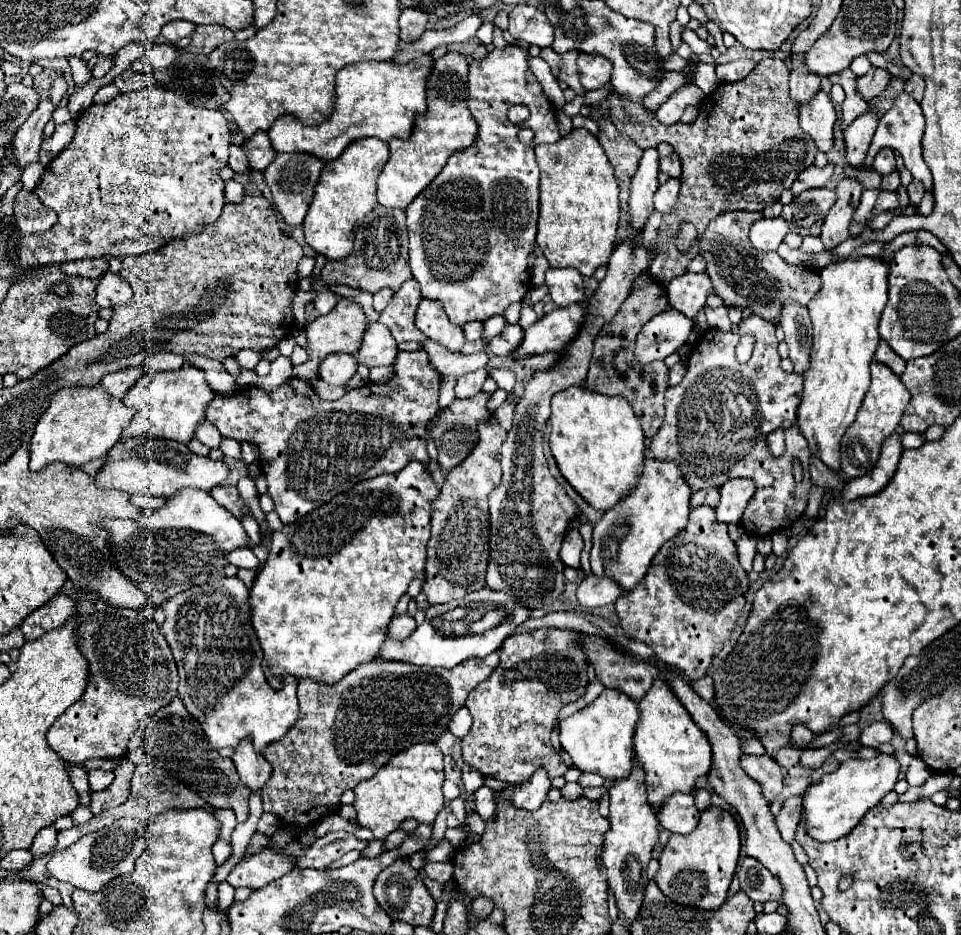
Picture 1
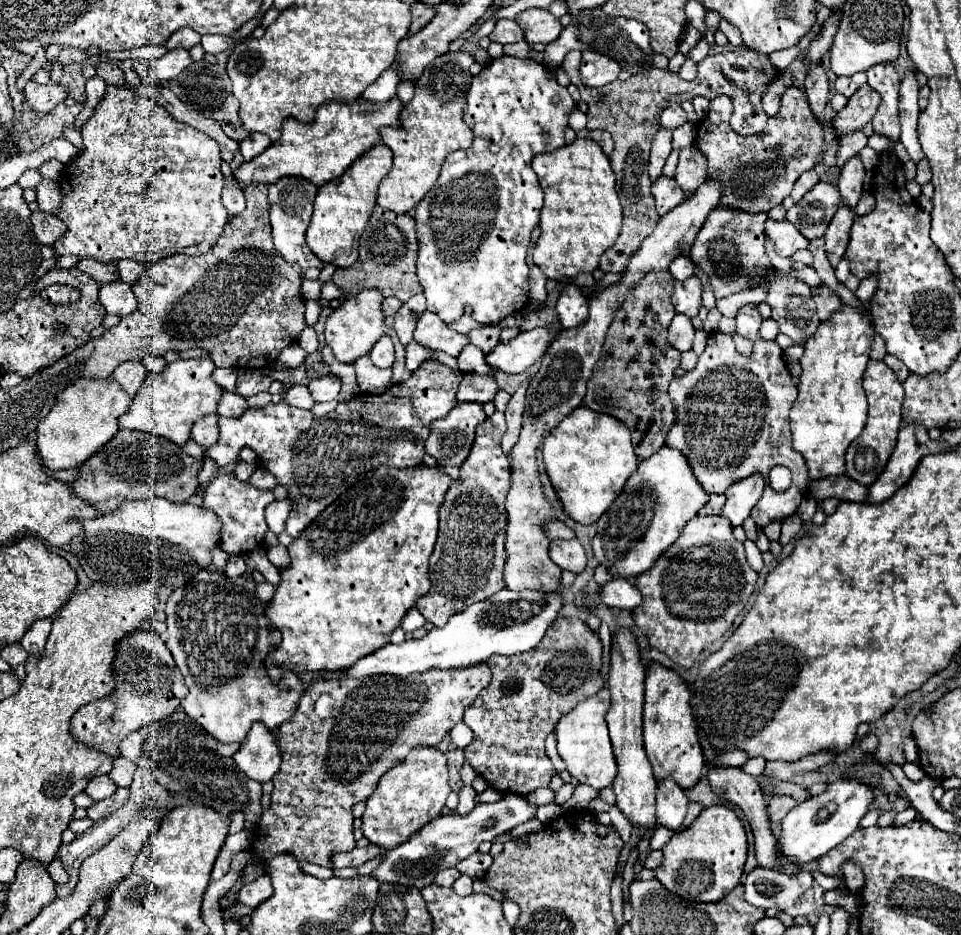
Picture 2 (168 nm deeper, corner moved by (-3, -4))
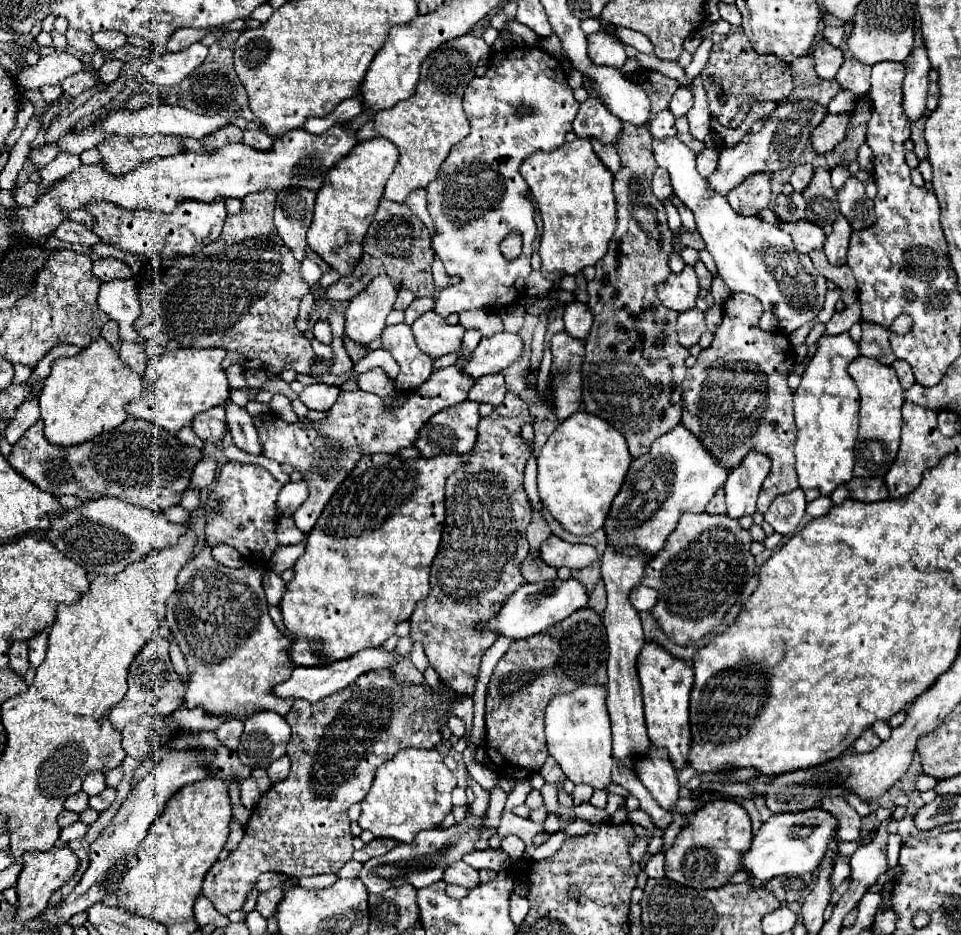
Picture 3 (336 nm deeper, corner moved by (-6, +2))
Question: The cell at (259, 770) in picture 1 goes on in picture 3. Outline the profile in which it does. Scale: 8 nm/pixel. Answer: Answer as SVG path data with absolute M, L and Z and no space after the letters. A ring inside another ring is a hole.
M253 713L251 719L245 719L241 745L237 749L239 759L249 767L267 769L275 759L285 755L289 735L287 721L277 713Z

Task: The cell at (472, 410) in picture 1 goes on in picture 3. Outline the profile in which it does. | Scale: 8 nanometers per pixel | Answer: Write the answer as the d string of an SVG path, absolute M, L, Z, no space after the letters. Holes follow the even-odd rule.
M469 399L443 409L421 427L413 447L421 457L435 457L441 453L465 455L477 441L479 419L479 403Z

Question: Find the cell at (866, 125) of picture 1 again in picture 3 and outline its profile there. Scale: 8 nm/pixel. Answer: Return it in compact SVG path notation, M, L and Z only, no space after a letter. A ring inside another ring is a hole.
M849 177L847 185L839 191L839 209L849 221L853 231L869 229L875 225L875 211L873 201L867 199L863 183L859 183L855 177Z

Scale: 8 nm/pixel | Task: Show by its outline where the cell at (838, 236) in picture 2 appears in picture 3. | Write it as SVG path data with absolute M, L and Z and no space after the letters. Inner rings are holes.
M839 215L833 223L833 233L827 237L825 247L823 247L831 265L845 265L849 237L851 237L851 227L847 225L847 219Z

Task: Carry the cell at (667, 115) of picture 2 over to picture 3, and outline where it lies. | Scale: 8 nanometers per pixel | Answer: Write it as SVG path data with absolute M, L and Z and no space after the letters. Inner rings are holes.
M679 87L669 103L669 111L675 115L675 117L683 117L687 115L687 111L691 109L693 105L693 93L689 87Z

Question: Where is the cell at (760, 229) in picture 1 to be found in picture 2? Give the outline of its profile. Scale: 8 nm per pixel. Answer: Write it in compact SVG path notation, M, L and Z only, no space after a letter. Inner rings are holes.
M768 219L764 235L774 243L774 251L782 257L790 257L794 251L808 247L808 239L804 239L804 235L800 235L800 231L796 231L788 219L780 223Z

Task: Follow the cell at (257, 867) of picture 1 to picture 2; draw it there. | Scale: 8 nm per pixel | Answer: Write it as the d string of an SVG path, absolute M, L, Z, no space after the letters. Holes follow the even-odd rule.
M258 875L254 881L242 885L242 889L238 891L238 901L248 905L248 907L256 907L260 905L260 901L266 901L272 895L272 881L270 875Z

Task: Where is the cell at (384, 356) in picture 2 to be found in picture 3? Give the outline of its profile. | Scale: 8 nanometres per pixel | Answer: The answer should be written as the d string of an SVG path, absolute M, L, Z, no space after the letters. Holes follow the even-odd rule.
M407 323L385 327L381 339L383 339L383 349L387 349L401 367L395 379L395 385L399 389L415 391L421 383L429 379L433 361L417 347L411 327Z

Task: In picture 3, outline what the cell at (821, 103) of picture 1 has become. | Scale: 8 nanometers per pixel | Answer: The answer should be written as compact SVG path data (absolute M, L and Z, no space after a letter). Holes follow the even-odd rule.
M821 39L813 51L815 57L815 69L821 79L833 79L839 67L845 61L845 53L839 47L833 47L829 41Z

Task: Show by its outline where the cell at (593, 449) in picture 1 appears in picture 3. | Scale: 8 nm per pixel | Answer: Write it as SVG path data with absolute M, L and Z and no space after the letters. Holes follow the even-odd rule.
M573 413L555 429L537 455L539 497L565 531L591 535L603 527L631 459L627 443L617 429L611 429L611 425L599 421L599 417L591 417L591 413Z

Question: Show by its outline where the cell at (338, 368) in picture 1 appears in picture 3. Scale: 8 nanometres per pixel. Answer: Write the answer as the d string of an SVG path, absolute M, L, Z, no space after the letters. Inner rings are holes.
M315 383L315 385L305 387L305 391L299 395L299 401L305 403L305 407L313 409L313 411L329 411L331 405L335 403L337 395L339 395L337 387Z

